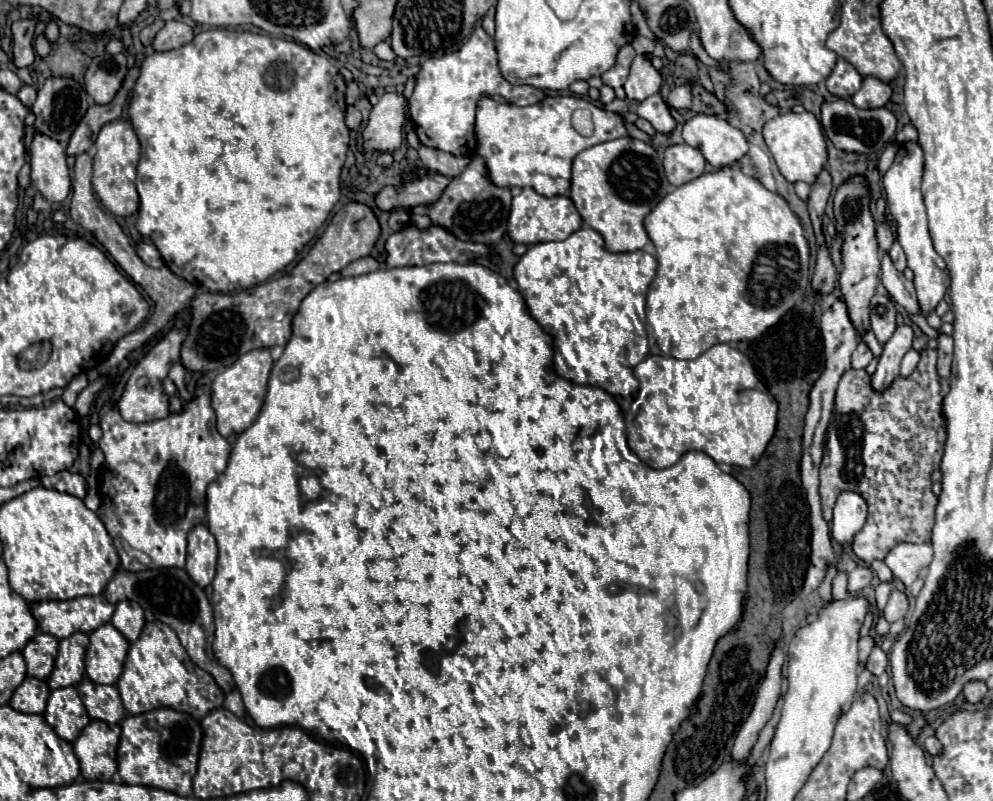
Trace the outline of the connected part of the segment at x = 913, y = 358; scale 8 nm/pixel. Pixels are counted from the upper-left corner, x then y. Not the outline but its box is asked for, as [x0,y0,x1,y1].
[900,350,920,378]

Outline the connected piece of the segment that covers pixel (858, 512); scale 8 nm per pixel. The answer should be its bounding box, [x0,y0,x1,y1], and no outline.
[832,490,868,544]

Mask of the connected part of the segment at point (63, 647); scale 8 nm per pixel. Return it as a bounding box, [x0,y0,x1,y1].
[48,632,88,688]

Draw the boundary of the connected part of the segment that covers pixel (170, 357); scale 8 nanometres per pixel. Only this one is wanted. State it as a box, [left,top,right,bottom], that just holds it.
[118,326,188,422]

